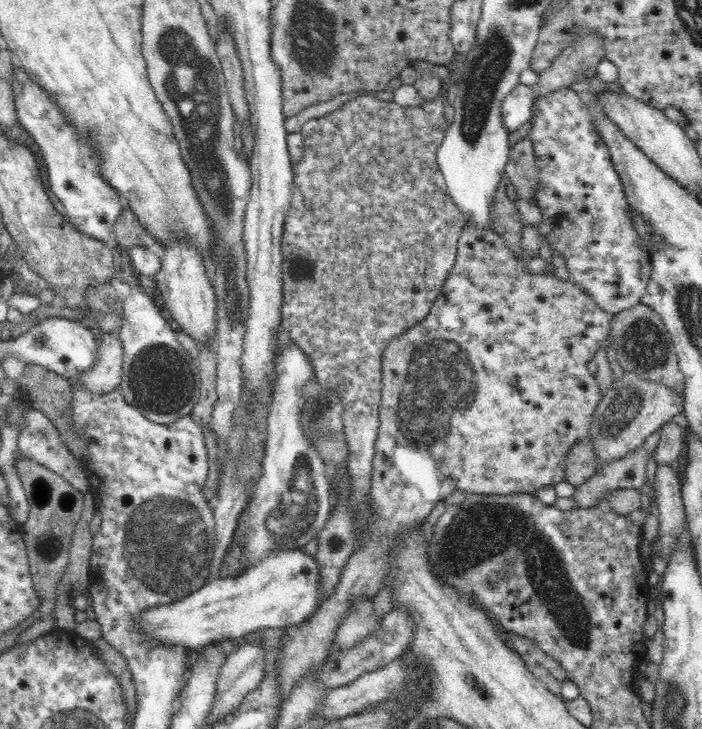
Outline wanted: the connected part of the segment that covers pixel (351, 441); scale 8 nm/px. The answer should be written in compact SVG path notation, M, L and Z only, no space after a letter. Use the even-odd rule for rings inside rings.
M441 88L440 94L431 101L426 101L422 106L412 106L411 108L396 105L393 101L382 101L372 95L361 95L349 99L342 103L341 108L334 112L322 116L322 118L312 118L308 120L301 130L303 137L303 156L300 160L293 161L293 182L292 204L288 214L284 219L284 228L281 240L281 275L284 280L284 290L282 290L281 322L280 328L290 335L291 342L297 344L310 359L315 372L315 378L319 383L334 389L340 393L342 399L342 422L344 423L343 434L347 440L349 454L346 460L347 487L339 494L337 507L333 509L326 521L324 530L318 535L318 550L315 554L317 568L319 568L320 584L320 605L322 605L332 593L340 580L342 569L346 566L349 556L355 551L356 537L354 528L358 526L358 517L352 517L351 508L364 508L364 502L371 498L371 476L373 470L373 456L375 455L375 442L380 424L379 414L382 400L381 387L381 368L382 355L387 342L410 330L416 323L423 321L430 312L430 307L434 304L437 296L443 290L443 286L448 278L448 274L455 265L457 244L461 231L465 226L460 209L457 208L450 195L445 178L440 172L436 161L436 154L441 143L444 142L449 122L444 118L444 97L446 88Z

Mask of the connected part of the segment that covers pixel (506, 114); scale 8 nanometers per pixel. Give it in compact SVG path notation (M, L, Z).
M518 83L502 101L502 121L508 133L527 124L533 116L533 87Z

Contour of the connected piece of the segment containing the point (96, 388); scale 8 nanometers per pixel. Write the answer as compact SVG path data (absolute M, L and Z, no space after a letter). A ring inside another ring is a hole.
M105 334L98 346L98 360L80 374L78 381L94 394L106 394L120 388L123 370L123 350L120 337Z

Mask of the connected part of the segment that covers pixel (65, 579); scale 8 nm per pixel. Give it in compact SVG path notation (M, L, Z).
M90 492L84 497L83 511L80 520L76 522L72 544L69 550L69 561L66 570L62 575L61 581L58 583L58 591L56 591L56 614L55 620L58 621L58 628L62 630L75 630L75 599L78 596L87 594L91 586L91 556L93 547L93 536L90 534L90 521L92 515L97 510L95 507L95 498L92 498Z

